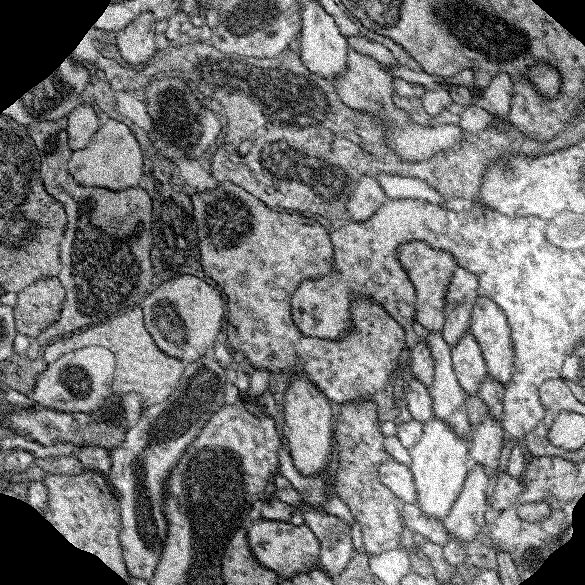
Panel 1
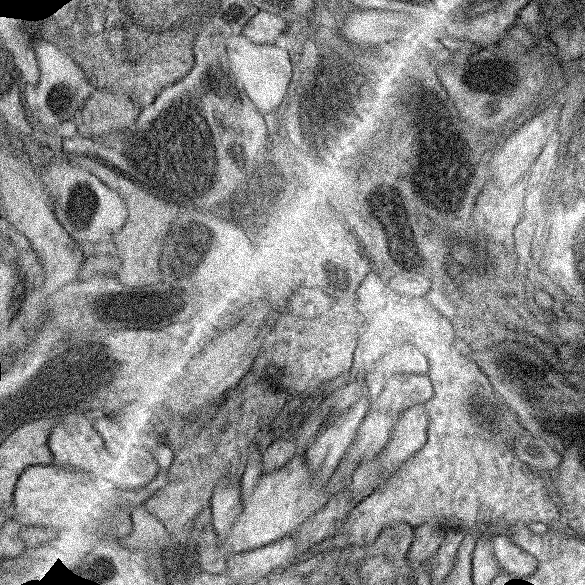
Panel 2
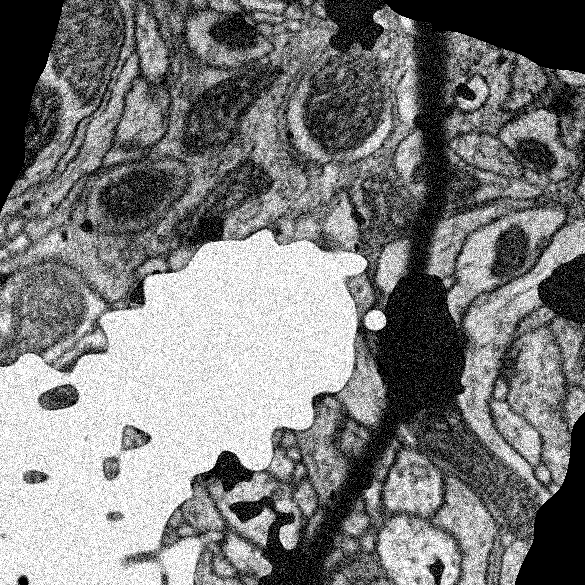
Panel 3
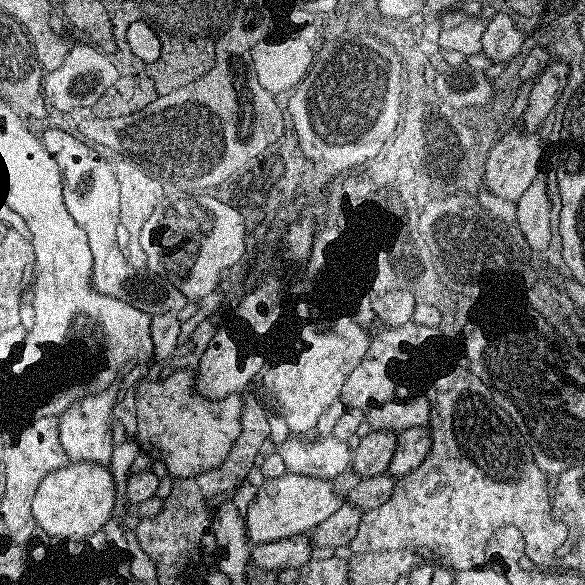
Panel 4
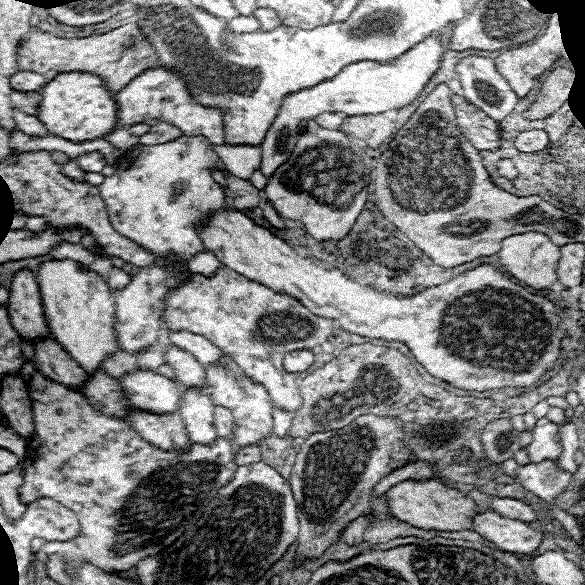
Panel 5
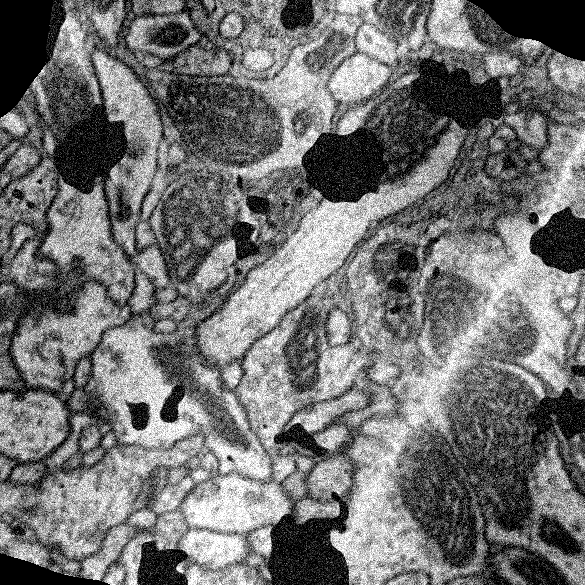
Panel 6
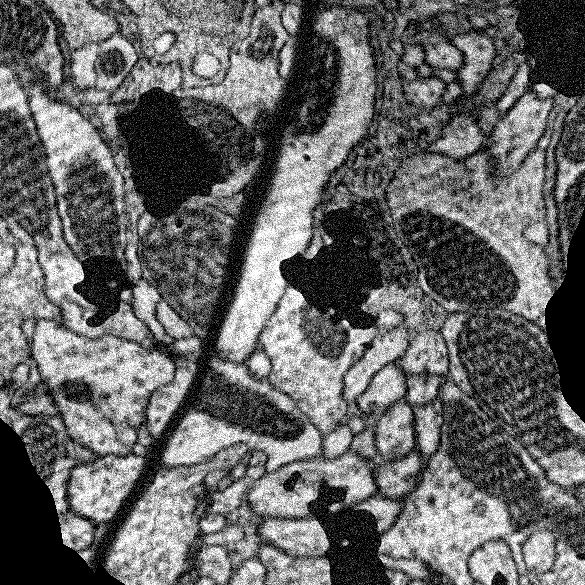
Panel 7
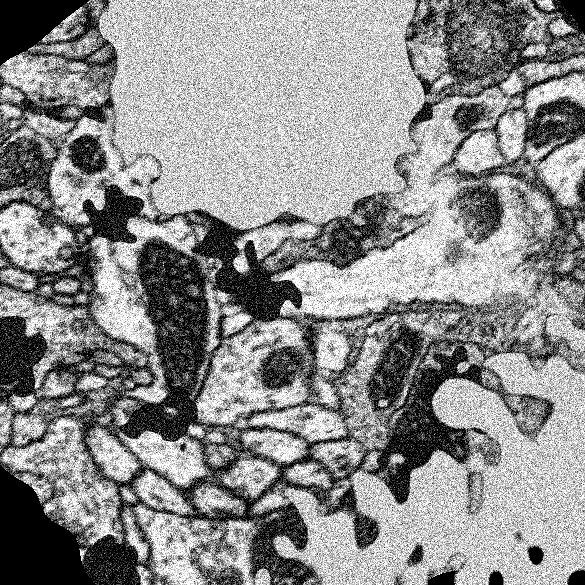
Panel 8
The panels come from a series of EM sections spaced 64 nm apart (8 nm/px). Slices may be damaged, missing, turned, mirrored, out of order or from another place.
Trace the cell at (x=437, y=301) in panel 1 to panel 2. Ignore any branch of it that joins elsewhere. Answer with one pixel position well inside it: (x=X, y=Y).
(x=407, y=358)

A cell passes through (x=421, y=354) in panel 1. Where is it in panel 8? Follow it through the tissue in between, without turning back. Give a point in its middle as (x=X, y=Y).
(x=287, y=450)

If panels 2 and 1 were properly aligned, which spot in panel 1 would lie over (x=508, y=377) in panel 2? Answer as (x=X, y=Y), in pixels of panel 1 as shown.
(x=502, y=187)

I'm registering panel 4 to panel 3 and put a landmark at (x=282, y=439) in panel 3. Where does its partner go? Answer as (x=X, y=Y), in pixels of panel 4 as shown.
(x=275, y=445)

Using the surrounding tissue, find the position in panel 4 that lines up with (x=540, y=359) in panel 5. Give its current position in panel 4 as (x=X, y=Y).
(x=379, y=50)

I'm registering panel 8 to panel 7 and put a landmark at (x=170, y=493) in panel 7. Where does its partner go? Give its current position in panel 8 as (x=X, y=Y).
(x=62, y=329)

